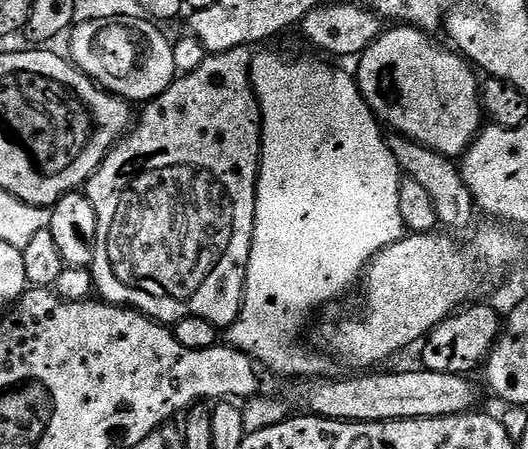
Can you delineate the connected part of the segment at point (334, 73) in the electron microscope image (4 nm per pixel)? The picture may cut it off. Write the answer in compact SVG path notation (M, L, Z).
M263 51L252 54L251 57L251 88L255 91L255 97L259 100L261 112L261 134L263 146L259 153L259 184L255 190L255 228L253 229L253 241L251 242L251 256L247 266L247 284L243 294L243 308L239 314L239 320L229 329L230 346L237 351L244 351L250 355L256 364L268 367L279 375L295 375L293 377L323 377L328 374L327 359L302 347L298 343L299 330L307 323L307 318L318 307L339 299L354 283L358 284L363 278L363 272L367 264L379 251L384 251L389 245L393 245L398 239L404 238L405 228L401 221L401 197L399 185L401 172L393 153L389 149L386 138L379 136L380 120L377 118L371 106L363 100L363 94L359 91L359 84L351 79L343 71L335 67L326 67L323 63L310 63L307 59L286 59L283 55L274 55L271 51Z

